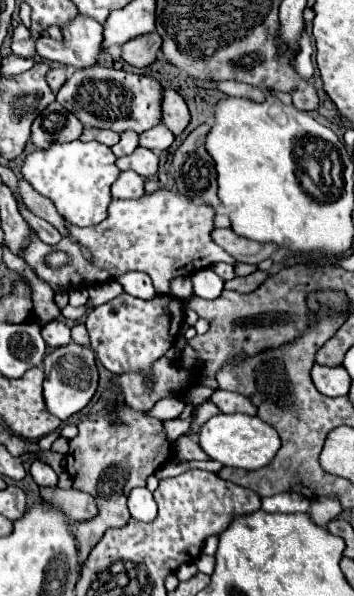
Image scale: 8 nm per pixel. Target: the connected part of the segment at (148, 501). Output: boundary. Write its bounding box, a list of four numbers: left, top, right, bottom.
[128,488,156,522]

